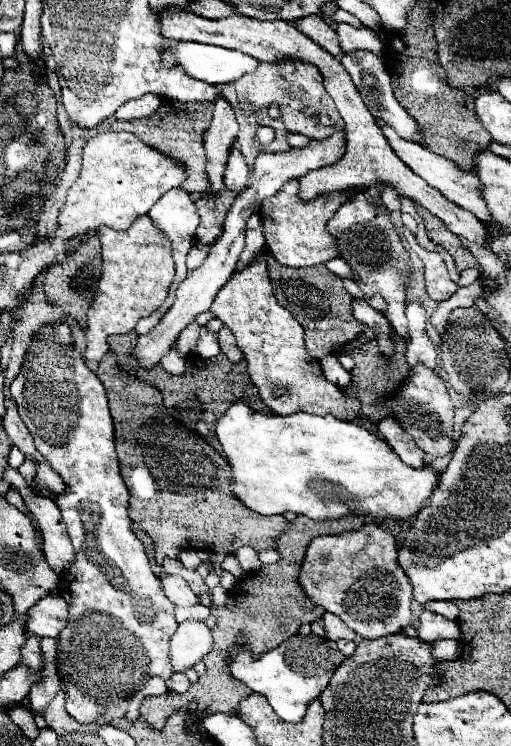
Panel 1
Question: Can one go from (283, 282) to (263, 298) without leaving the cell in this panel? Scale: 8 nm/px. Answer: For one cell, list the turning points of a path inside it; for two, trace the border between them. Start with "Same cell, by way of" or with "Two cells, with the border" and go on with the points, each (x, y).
Two cells, with the border (265, 254), (269, 278), (273, 285), (273, 294), (277, 302), (291, 312), (293, 318), (303, 327), (307, 352), (317, 358)

